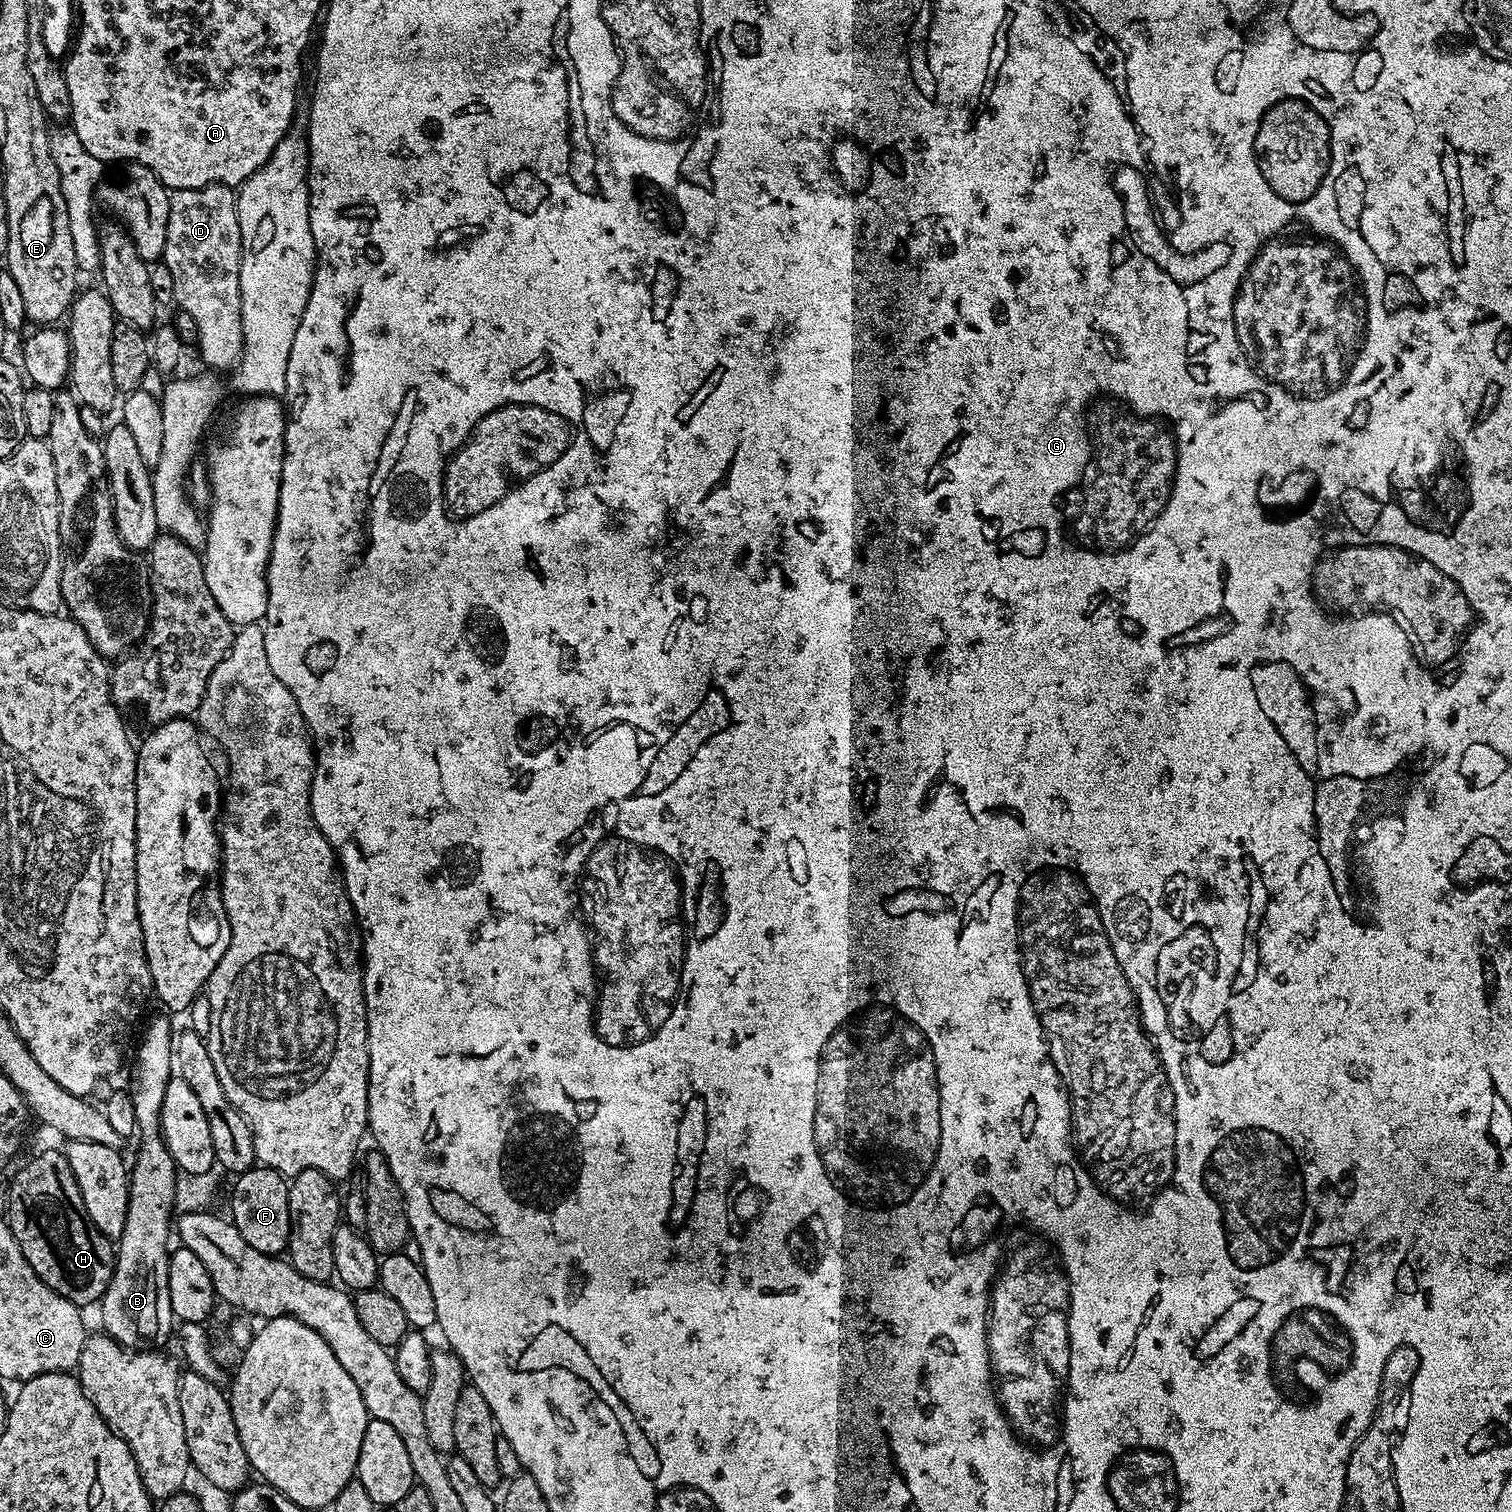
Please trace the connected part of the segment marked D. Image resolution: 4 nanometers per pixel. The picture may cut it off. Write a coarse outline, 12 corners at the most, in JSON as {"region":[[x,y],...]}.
{"region":[[235,187],[169,195],[163,264],[212,370],[241,352]]}

